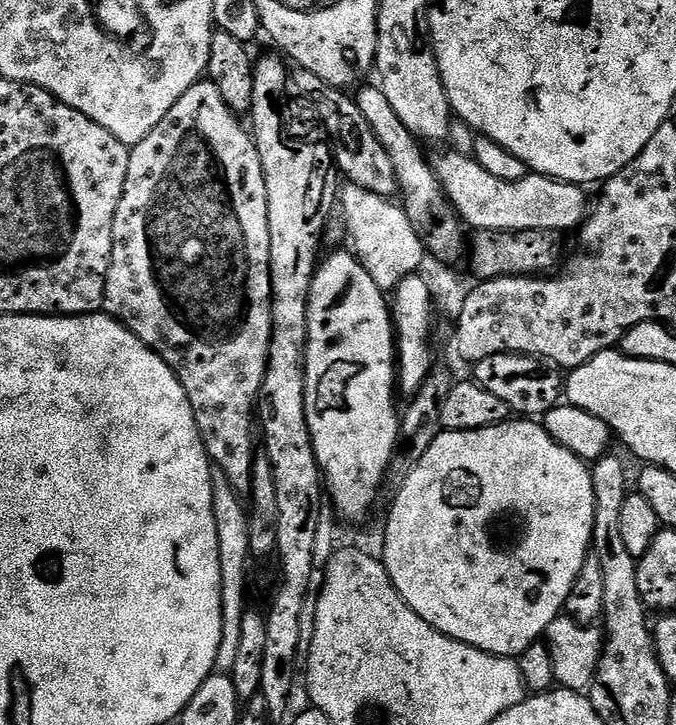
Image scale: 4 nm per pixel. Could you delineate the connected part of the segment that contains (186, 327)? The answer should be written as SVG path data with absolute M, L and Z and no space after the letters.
M204 78L199 84L190 86L178 102L146 134L142 142L138 142L130 151L130 170L126 174L126 186L122 190L122 202L118 202L118 214L114 214L114 246L110 258L110 270L106 278L106 294L103 311L113 320L119 320L125 328L138 337L150 350L154 350L174 370L178 382L186 390L186 398L190 398L190 406L194 410L194 418L198 422L198 430L202 434L202 442L206 446L208 459L212 461L215 471L226 474L230 486L241 494L251 493L254 458L258 451L258 401L264 390L266 366L270 354L270 338L272 337L272 291L270 290L270 218L268 217L268 199L266 198L266 178L262 158L256 149L253 133L240 125L241 117L222 102L222 94L218 94L218 86Z

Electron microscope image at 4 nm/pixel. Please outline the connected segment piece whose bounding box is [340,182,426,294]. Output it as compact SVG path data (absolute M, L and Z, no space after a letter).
M348 182L345 185L340 204L344 207L344 222L352 235L351 247L354 249L354 255L366 270L366 274L374 278L374 282L383 292L395 293L396 287L407 276L415 276L421 271L420 263L426 260L420 235L414 230L410 218L399 203L393 202L387 196L374 194L357 184Z

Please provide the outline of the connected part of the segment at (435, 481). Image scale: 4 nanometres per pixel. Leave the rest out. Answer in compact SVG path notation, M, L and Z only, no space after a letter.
M509 418L503 424L478 430L441 430L438 438L434 438L434 446L426 450L422 462L414 466L410 478L406 478L395 495L396 501L388 512L388 525L384 528L382 563L410 610L414 610L418 618L430 622L434 630L483 652L489 652L491 656L518 658L531 644L537 643L547 633L550 622L554 622L554 618L565 611L568 595L572 592L582 566L588 561L594 544L592 527L596 518L596 494L591 467L579 460L573 452L566 450L566 446L556 442L544 429L543 423L532 418Z

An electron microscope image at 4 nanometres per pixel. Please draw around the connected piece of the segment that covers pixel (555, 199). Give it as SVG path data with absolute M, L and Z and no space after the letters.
M448 152L434 160L436 177L444 183L448 200L456 207L469 229L482 232L521 232L542 230L563 234L567 228L579 229L588 218L590 196L579 184L566 184L548 176L529 174L518 182L502 182L486 174L471 155Z

